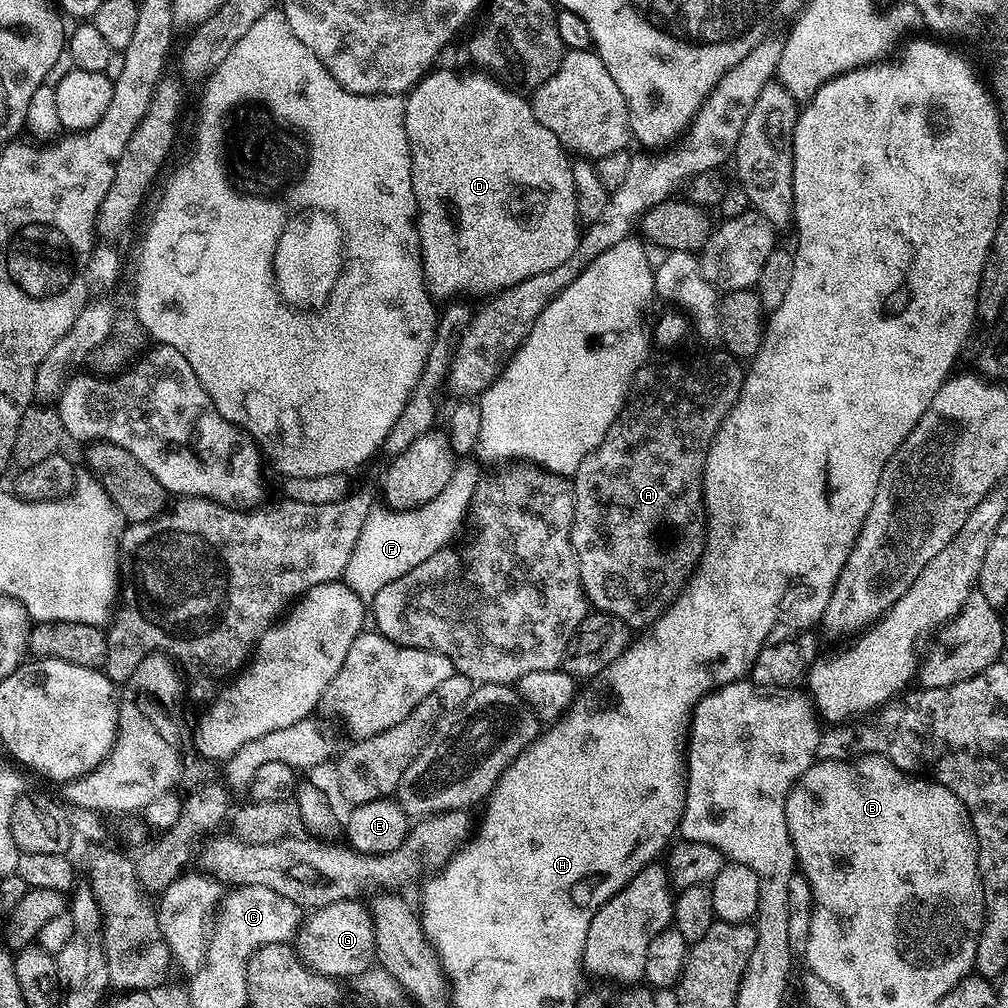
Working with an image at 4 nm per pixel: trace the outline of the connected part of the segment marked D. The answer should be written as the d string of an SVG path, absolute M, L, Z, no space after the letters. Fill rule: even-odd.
M432 70L424 75L415 88L407 93L404 101L404 129L410 146L412 178L418 182L421 193L428 192L428 212L421 211L416 217L424 281L428 283L429 294L437 301L448 302L453 298L466 298L462 296L488 298L526 278L534 278L534 274L546 274L546 270L562 266L562 262L566 262L566 258L574 254L582 235L582 225L576 218L576 195L570 156L558 142L558 138L554 138L554 134L550 134L550 130L546 130L546 126L542 126L538 118L534 118L531 103L525 97L523 100L519 91L501 84L499 80L487 74L459 76L456 72L436 71Z

